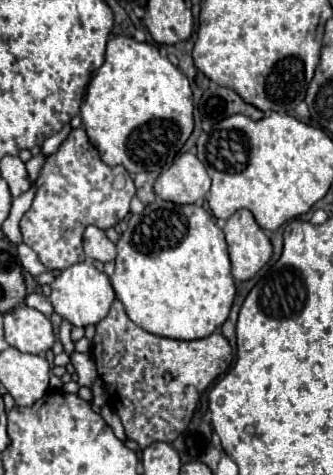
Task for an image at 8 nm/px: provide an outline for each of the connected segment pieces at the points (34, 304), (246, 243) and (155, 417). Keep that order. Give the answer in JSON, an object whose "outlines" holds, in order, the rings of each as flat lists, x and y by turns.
{"outlines":[[[28,294,26,296,26,300,24,300,24,304,26,306,30,306,30,308,36,308,36,310,40,310,46,318,50,318,52,316,52,304,46,300,46,296,42,296,42,294]],[[250,210,234,212,224,226,232,276,236,280,250,280,272,256,270,238,256,224]],[[114,300,108,316,96,324,92,356,94,356,100,378,104,380,106,392,110,396,110,404,114,406,116,414,120,416,120,420,124,424,126,438,134,440,140,448,146,448,152,442,168,442,168,444,174,442,188,426,202,392,220,374,228,372,228,368,232,364,232,348,220,332,214,332,208,338,190,340,190,342,154,336,154,334,142,330,140,326,136,326,126,316,120,300]]]}

